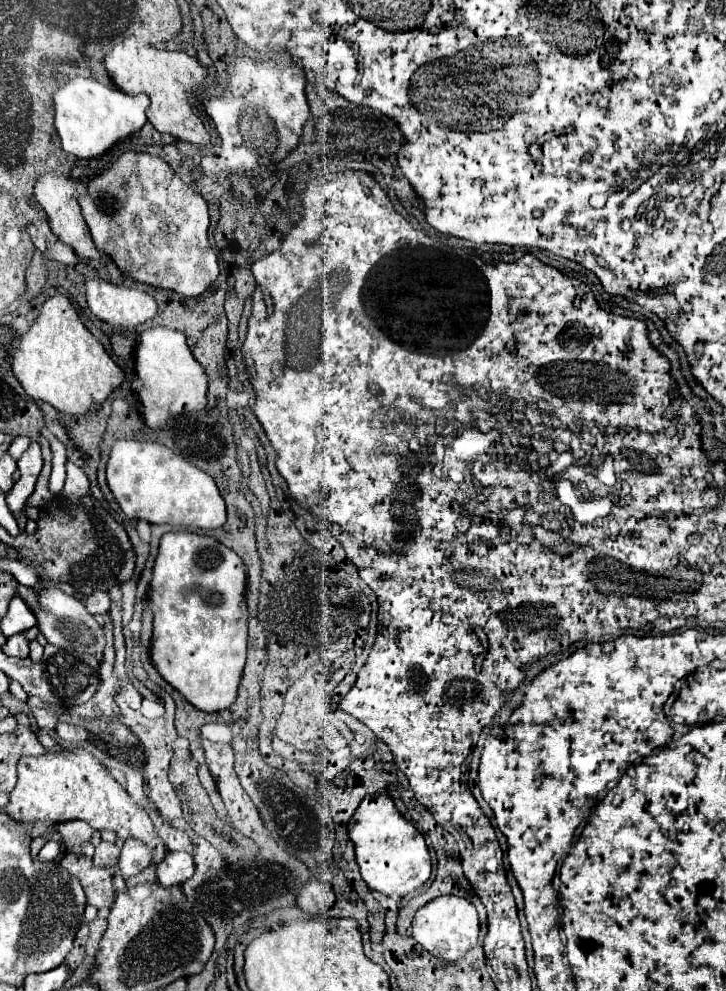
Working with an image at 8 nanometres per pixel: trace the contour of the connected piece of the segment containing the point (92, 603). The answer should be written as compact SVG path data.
M97 590L95 594L89 594L85 600L85 606L91 614L105 614L109 610L109 604L111 604L111 598L109 598L109 592L105 590Z

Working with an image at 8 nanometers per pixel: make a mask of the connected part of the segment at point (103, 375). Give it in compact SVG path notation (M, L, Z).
M63 294L45 300L39 318L21 338L11 368L23 390L35 402L49 402L55 410L73 416L83 416L91 406L105 402L125 378L123 370L111 360L103 344L83 326L71 300Z

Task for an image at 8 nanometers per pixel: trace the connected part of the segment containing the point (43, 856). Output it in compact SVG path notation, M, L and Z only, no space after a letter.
M49 840L49 842L39 850L39 860L51 862L51 860L55 860L55 858L59 856L59 852L61 852L59 842L57 842L57 840Z

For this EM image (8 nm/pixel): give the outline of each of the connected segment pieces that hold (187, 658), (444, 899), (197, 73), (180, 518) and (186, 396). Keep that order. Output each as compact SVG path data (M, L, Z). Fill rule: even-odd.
M167 532L153 568L151 660L159 674L203 712L229 708L237 698L247 646L247 576L241 558L215 538ZM243 602L243 612L241 612Z
M439 896L415 912L413 936L421 936L421 946L433 956L451 962L459 960L477 944L477 936L479 936L477 910L463 896Z
M129 36L111 50L111 54L105 58L105 68L115 86L125 94L147 94L151 98L151 106L147 108L147 120L159 132L173 134L197 146L209 142L209 134L199 116L193 114L191 106L193 90L197 90L207 78L207 70L197 62L197 58L185 52L157 50L155 46L147 46L137 38Z
M117 440L107 462L107 484L129 520L185 528L219 528L227 520L215 480L157 442Z
M155 326L145 330L135 346L135 372L141 380L139 402L143 420L149 428L159 430L165 422L183 412L201 412L207 406L207 374L203 366L193 358L185 334Z

